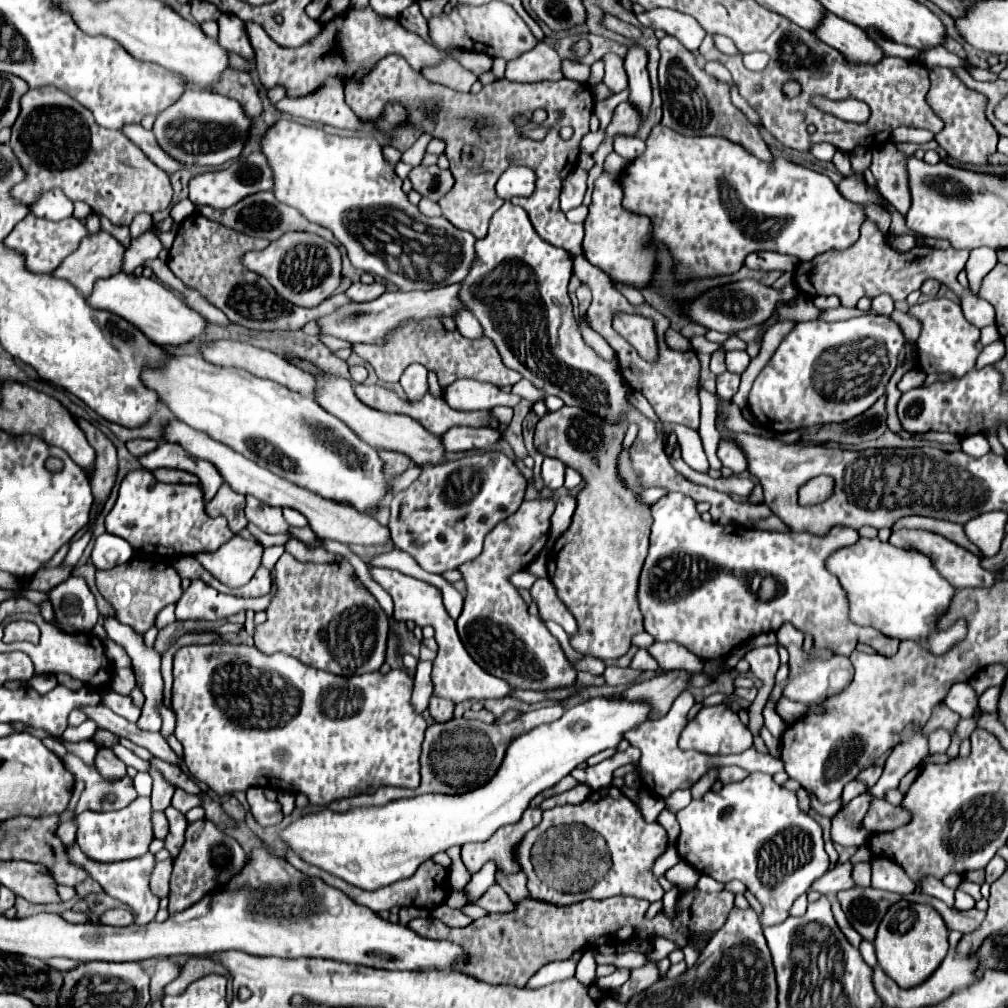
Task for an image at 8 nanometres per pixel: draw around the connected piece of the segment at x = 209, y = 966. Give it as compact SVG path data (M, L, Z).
M189 958L183 966L181 976L165 988L165 994L181 994L193 980L199 980L199 978L203 978L207 974L215 974L215 972L217 974L221 972L219 964L215 964L207 958Z

